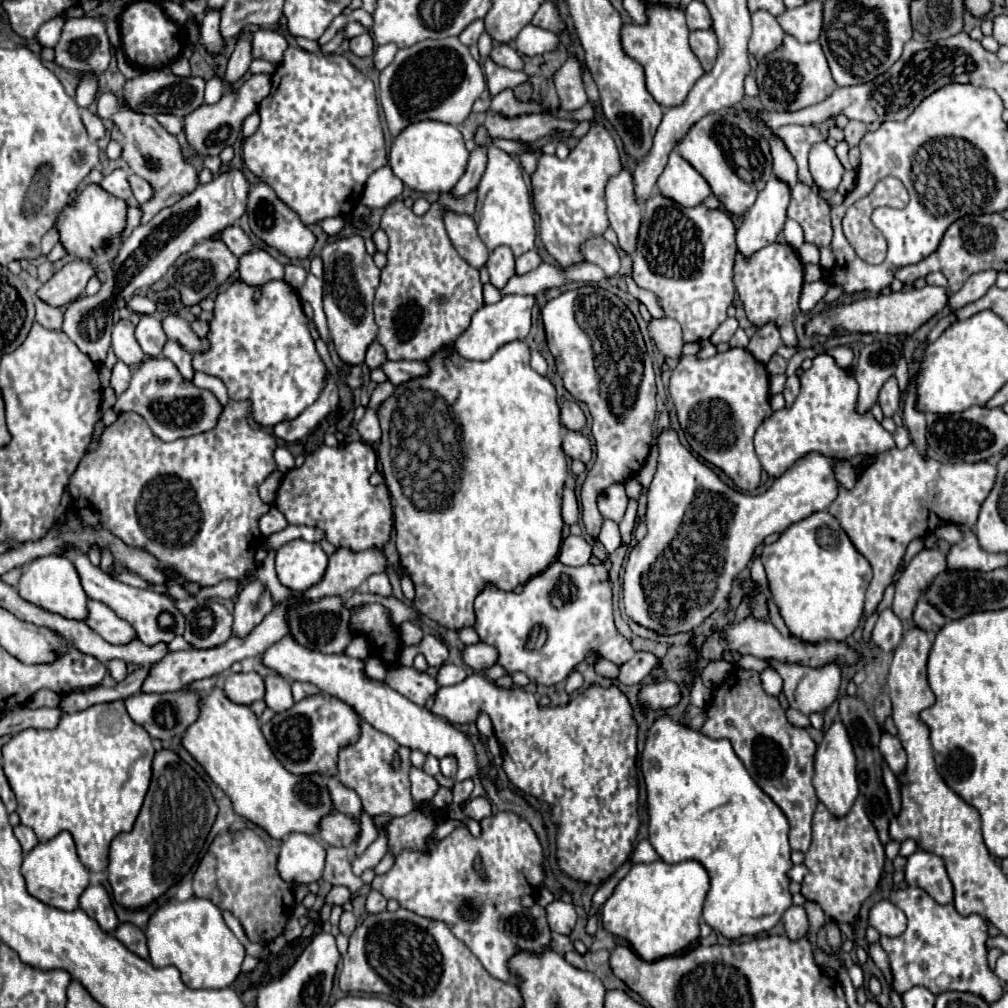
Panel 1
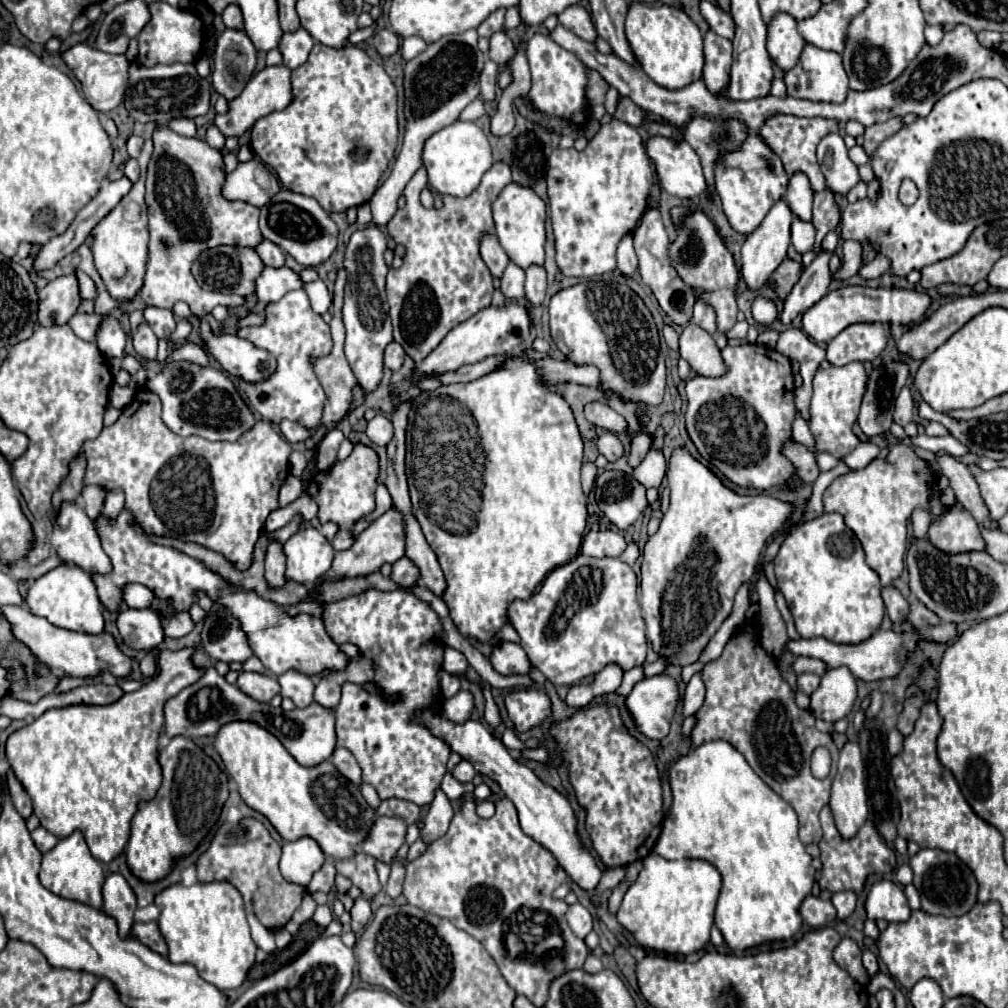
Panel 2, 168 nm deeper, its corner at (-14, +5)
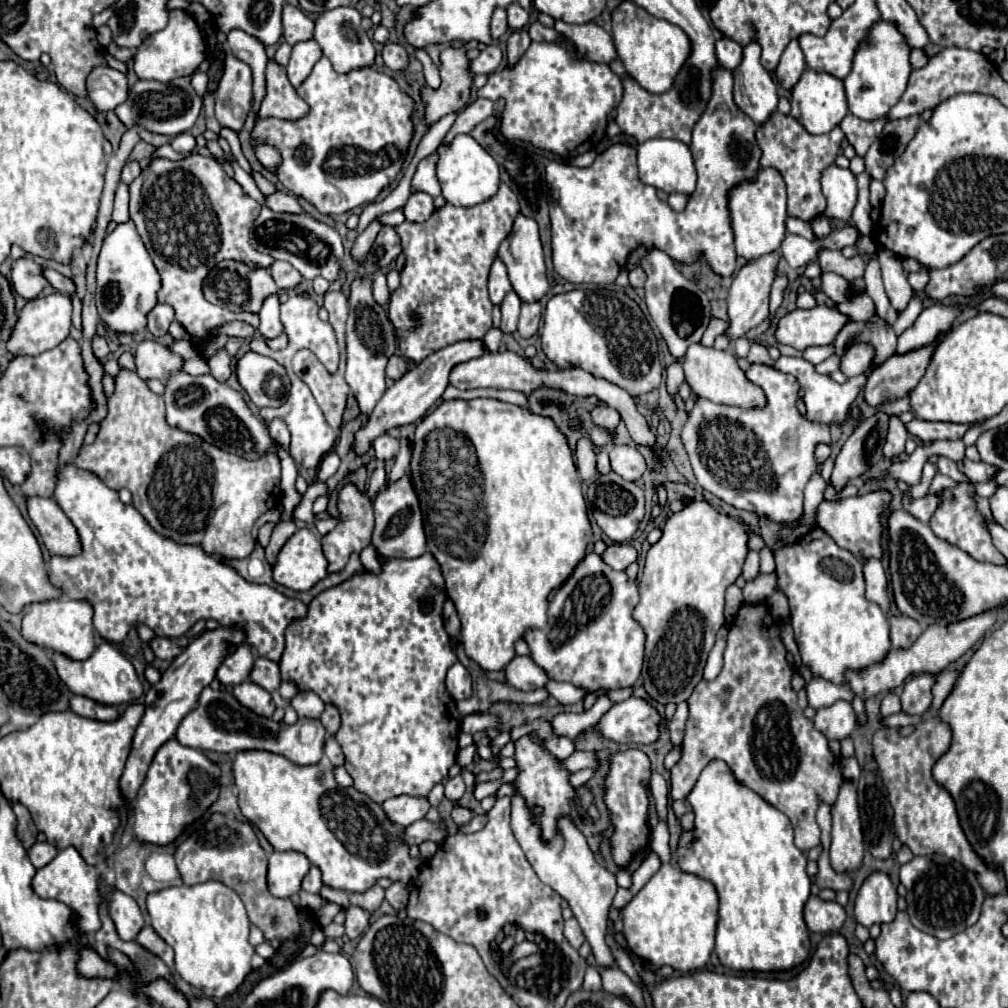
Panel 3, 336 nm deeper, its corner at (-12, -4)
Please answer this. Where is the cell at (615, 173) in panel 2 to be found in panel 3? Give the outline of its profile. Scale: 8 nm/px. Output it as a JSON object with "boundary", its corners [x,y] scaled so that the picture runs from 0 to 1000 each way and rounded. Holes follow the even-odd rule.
{"boundary":[[[709,65],[705,71],[705,97],[688,127],[688,139],[684,143],[689,167],[691,167],[691,188],[684,194],[684,202],[678,210],[668,210],[662,200],[656,200],[650,194],[650,187],[642,185],[632,175],[632,149],[626,143],[612,141],[596,151],[590,161],[582,167],[570,167],[563,161],[547,159],[543,163],[543,185],[545,185],[545,212],[547,212],[547,234],[549,234],[549,264],[551,270],[566,282],[608,282],[612,272],[622,260],[622,254],[628,246],[638,242],[640,246],[652,244],[662,250],[668,258],[686,260],[693,252],[699,252],[707,270],[715,274],[725,274],[729,268],[729,244],[727,230],[721,208],[723,188],[737,181],[745,179],[753,169],[755,149],[749,141],[749,121],[739,115],[727,101],[727,73],[719,65]]]}

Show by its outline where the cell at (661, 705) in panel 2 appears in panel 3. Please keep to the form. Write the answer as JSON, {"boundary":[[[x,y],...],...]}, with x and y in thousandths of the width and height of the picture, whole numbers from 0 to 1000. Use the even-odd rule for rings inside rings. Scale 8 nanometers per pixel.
{"boundary":[[[626,690],[610,698],[592,718],[594,726],[618,738],[650,738],[654,732],[656,708],[638,692]]]}

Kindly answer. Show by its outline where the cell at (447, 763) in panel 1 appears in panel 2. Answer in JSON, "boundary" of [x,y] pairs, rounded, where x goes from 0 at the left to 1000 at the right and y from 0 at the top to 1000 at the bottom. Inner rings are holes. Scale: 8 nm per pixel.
{"boundary":[[[457,755],[457,757],[449,763],[449,771],[451,771],[455,777],[465,777],[465,775],[471,771],[471,763],[467,761],[467,757]]]}

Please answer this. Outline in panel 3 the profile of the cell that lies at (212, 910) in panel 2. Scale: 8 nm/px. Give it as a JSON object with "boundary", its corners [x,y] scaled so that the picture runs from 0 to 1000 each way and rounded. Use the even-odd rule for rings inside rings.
{"boundary":[[[201,875],[193,879],[170,879],[160,885],[152,885],[146,889],[146,903],[150,909],[150,919],[154,925],[174,942],[174,964],[199,982],[205,990],[223,990],[235,982],[235,978],[249,964],[249,948],[253,946],[247,937],[247,911],[243,907],[243,899],[235,885],[225,881],[219,875]]]}

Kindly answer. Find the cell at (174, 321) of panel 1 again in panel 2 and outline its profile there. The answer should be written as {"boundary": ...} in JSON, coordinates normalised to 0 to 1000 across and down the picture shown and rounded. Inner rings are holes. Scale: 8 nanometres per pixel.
{"boundary":[[[199,326],[197,332],[203,336],[207,348],[221,362],[221,366],[245,380],[265,378],[275,366],[275,356],[267,348],[253,344],[245,336],[225,330],[213,332],[207,326]]]}

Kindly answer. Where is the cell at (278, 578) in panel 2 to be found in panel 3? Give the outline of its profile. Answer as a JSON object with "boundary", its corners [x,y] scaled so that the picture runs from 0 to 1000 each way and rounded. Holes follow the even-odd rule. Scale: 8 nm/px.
{"boundary":[[[279,516],[279,518],[273,522],[273,528],[271,528],[271,532],[269,532],[269,536],[267,536],[265,544],[263,544],[263,554],[265,554],[265,558],[267,558],[269,562],[275,558],[277,546],[279,546],[281,540],[291,532],[293,526],[295,526],[295,522],[293,522],[291,518],[283,518],[283,516]]]}

